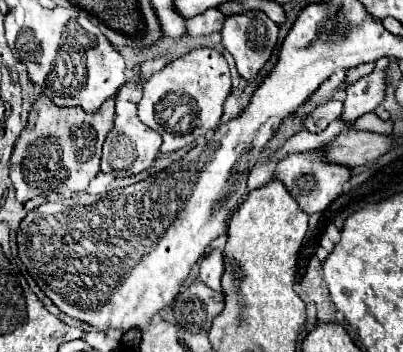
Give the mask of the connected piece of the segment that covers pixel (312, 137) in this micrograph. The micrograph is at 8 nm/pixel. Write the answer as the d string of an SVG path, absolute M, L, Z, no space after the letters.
M336 120L336 122L332 122L324 132L320 132L320 134L301 129L297 131L298 133L288 138L289 140L278 149L282 152L282 154L280 154L280 160L293 153L318 148L320 144L332 140L332 136L334 136L336 132L342 132L344 128L348 128L348 126L346 126L346 124L340 124L340 120Z

